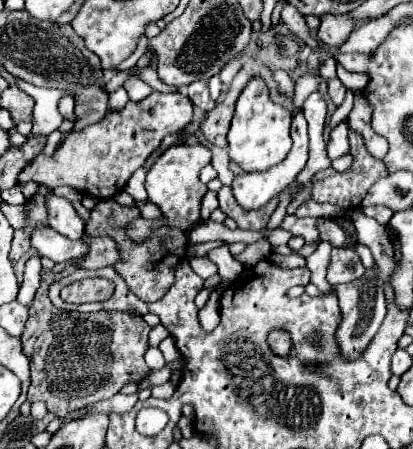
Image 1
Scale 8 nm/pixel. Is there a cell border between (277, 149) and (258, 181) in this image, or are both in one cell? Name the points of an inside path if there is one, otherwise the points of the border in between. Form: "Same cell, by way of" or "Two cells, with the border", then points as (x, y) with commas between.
Two cells, with the border (241, 171), (248, 173), (262, 172), (271, 168), (271, 166), (280, 164), (287, 157), (293, 145), (291, 138), (292, 115)

